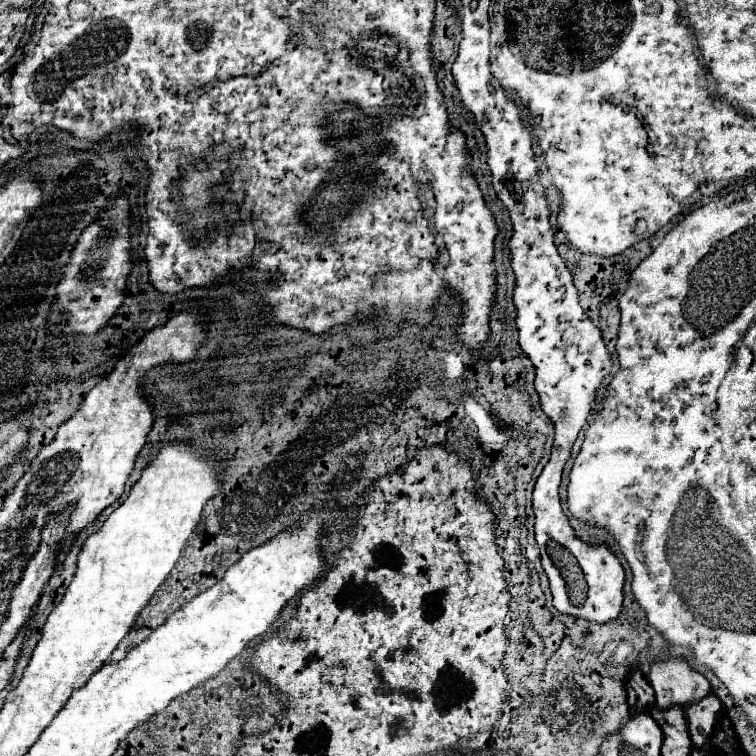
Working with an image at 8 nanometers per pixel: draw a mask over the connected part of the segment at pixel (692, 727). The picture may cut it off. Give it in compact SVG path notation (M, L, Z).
M707 694L707 698L701 698L699 702L695 702L695 706L689 706L685 710L687 728L695 746L703 746L707 742L719 710L721 702L715 694Z

